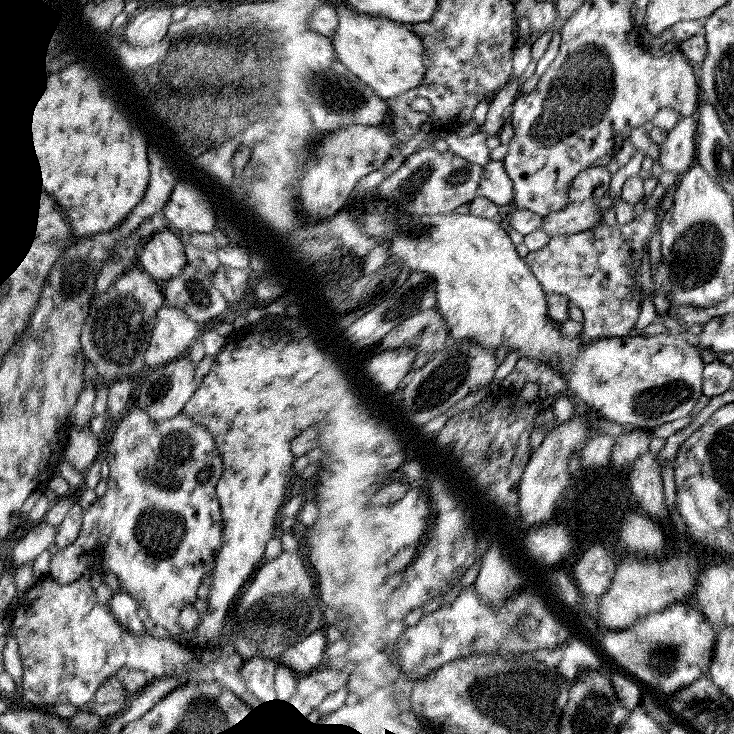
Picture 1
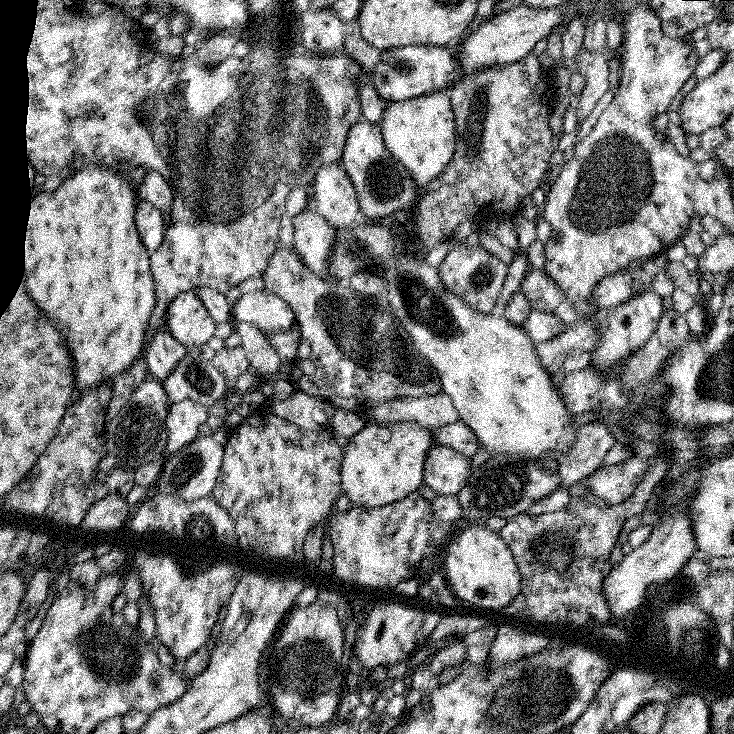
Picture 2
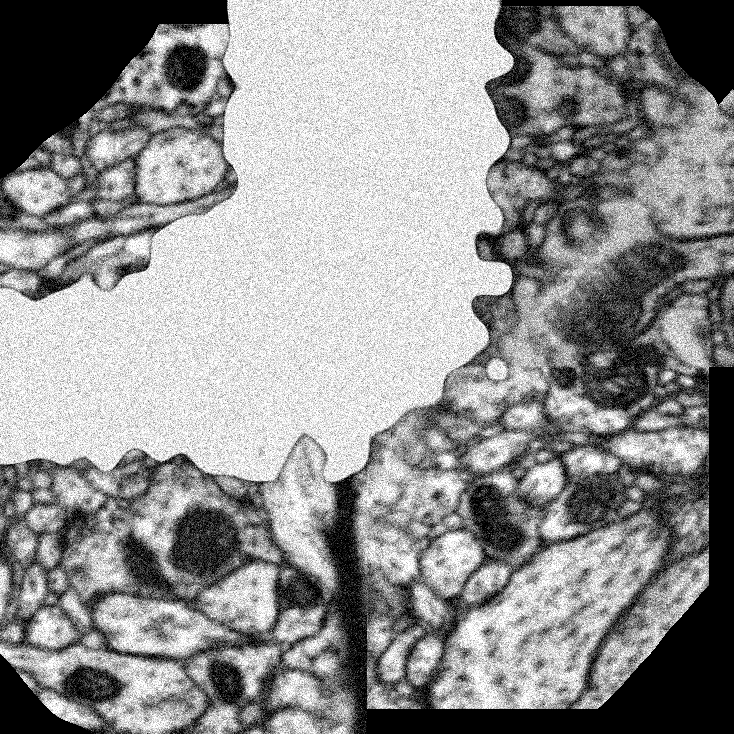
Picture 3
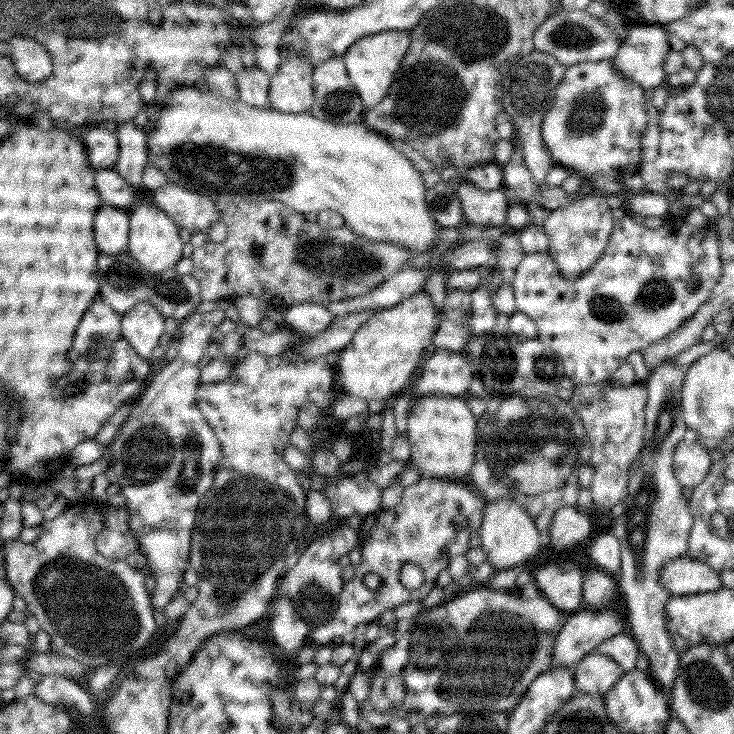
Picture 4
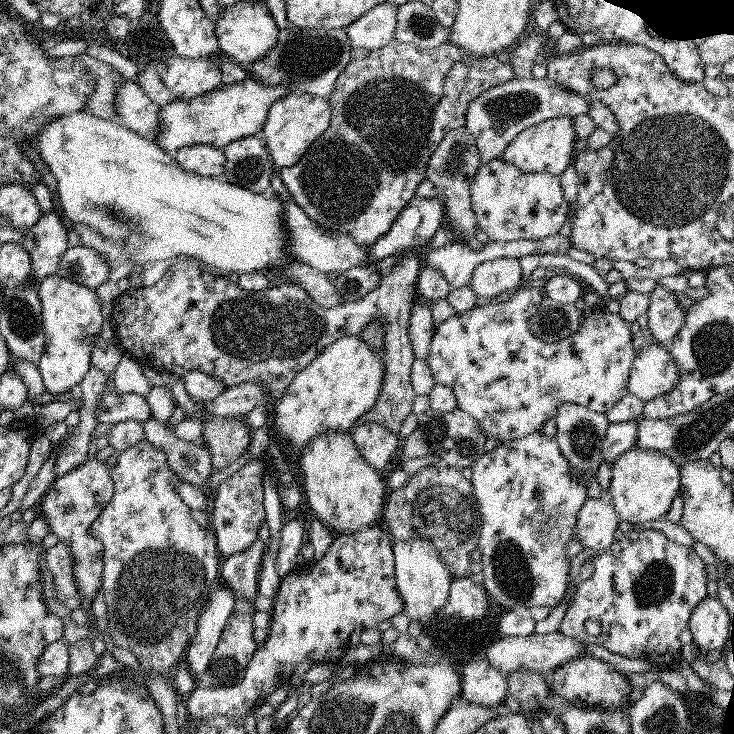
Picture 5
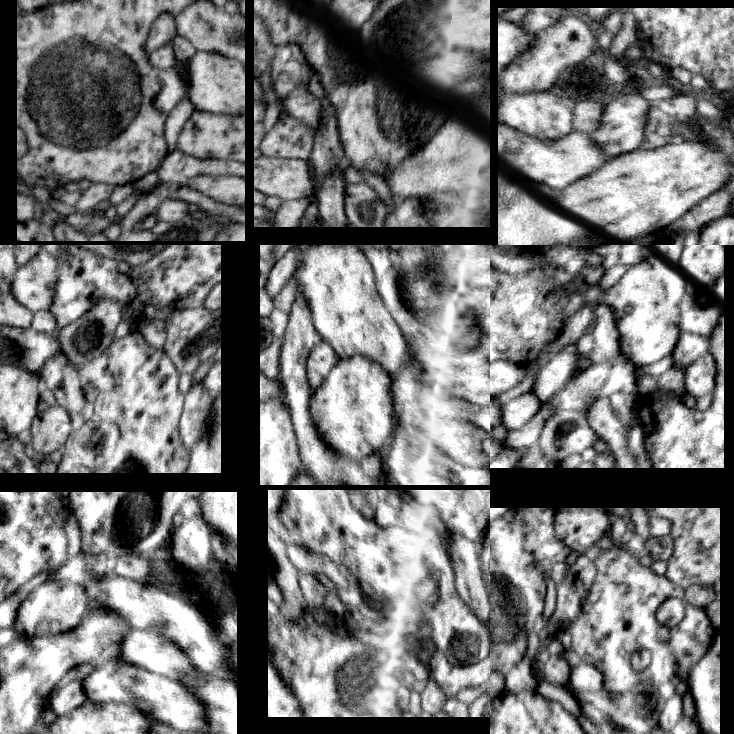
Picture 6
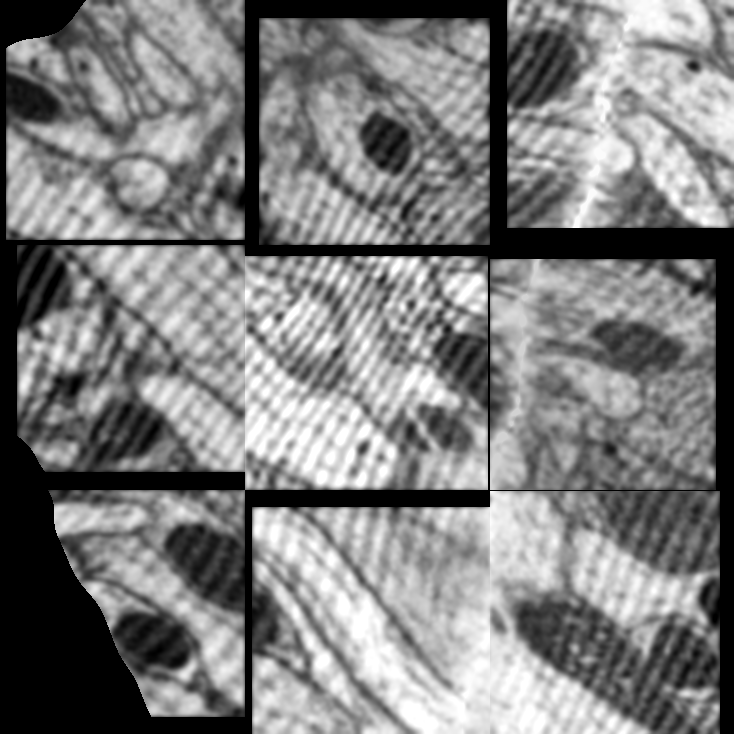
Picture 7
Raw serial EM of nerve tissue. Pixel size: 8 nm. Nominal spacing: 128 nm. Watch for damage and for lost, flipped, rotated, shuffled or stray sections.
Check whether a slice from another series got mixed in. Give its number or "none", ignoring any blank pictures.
7

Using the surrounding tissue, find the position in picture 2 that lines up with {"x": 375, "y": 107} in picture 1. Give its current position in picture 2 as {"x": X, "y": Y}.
{"x": 422, "y": 188}

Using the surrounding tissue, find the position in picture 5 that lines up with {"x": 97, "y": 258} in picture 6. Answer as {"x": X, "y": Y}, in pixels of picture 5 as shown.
{"x": 582, "y": 343}

